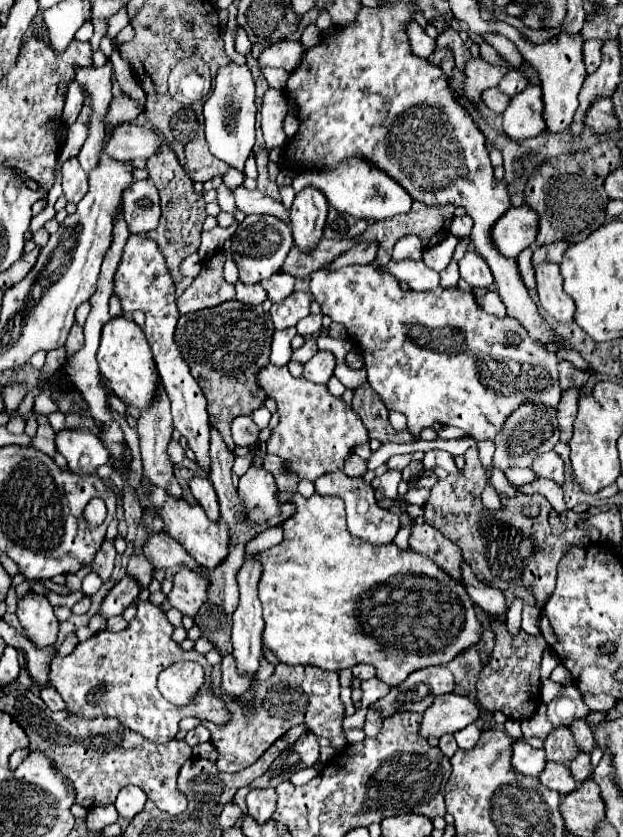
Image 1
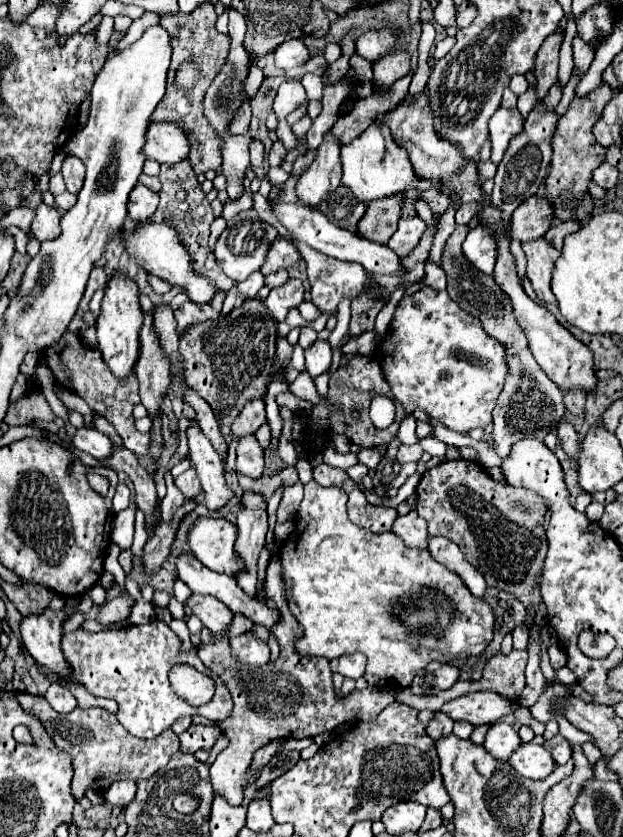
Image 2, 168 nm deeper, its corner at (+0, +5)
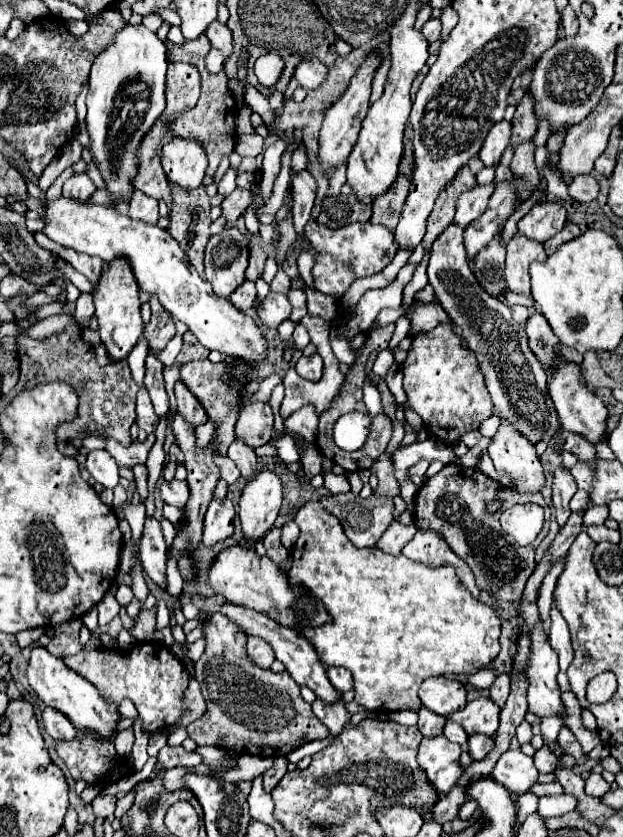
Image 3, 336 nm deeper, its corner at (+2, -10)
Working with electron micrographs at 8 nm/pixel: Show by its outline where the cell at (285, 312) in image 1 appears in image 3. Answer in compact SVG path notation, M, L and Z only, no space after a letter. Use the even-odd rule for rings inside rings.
M270 291L266 295L266 299L262 301L262 305L258 307L258 317L262 319L262 323L266 327L276 329L284 319L288 319L290 311L292 311L292 305L290 305L288 297Z

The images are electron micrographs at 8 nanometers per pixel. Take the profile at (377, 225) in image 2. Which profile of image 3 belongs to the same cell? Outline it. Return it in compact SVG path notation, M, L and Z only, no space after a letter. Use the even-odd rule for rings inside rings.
M398 173L392 187L388 187L386 193L382 193L380 197L374 199L374 203L372 203L372 219L370 219L372 223L386 225L388 229L394 231L396 219L400 215L400 207L404 205L404 199L408 195L408 183L410 183L410 179L404 173Z

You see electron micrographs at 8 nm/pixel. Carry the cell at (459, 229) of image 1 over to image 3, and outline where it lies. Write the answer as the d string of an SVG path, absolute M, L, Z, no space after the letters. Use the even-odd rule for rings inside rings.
M476 183L472 189L466 189L458 199L456 199L456 215L454 215L454 223L460 227L466 227L470 221L478 219L488 205L490 195L494 193L496 183L488 183L488 185L480 185Z

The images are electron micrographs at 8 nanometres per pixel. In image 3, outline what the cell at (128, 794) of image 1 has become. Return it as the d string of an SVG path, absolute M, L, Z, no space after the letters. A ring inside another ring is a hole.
M100 793L94 797L94 801L90 803L92 809L94 809L94 815L96 817L110 817L114 813L114 807L116 807L116 797L114 795L106 795L106 793Z

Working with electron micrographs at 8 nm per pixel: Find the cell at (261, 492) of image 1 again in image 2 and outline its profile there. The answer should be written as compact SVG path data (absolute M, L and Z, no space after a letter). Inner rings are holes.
M244 436L240 438L238 444L238 458L236 458L236 472L250 476L250 478L260 478L264 472L264 450L256 442L254 436Z

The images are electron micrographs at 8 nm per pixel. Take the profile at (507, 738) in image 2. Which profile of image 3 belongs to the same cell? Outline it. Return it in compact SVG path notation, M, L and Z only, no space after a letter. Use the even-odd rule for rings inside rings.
M468 735L468 749L470 749L470 755L472 759L480 761L484 759L484 755L494 747L494 741L492 737L486 737L486 735Z

